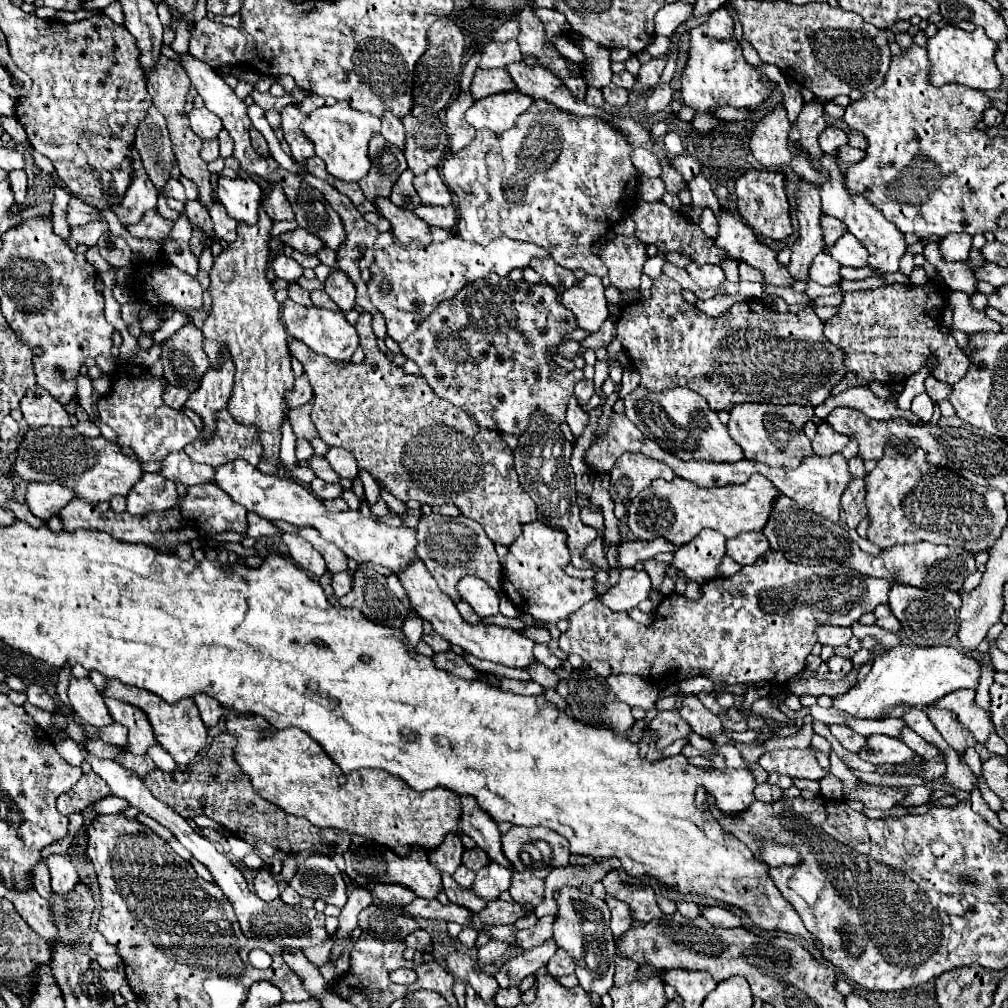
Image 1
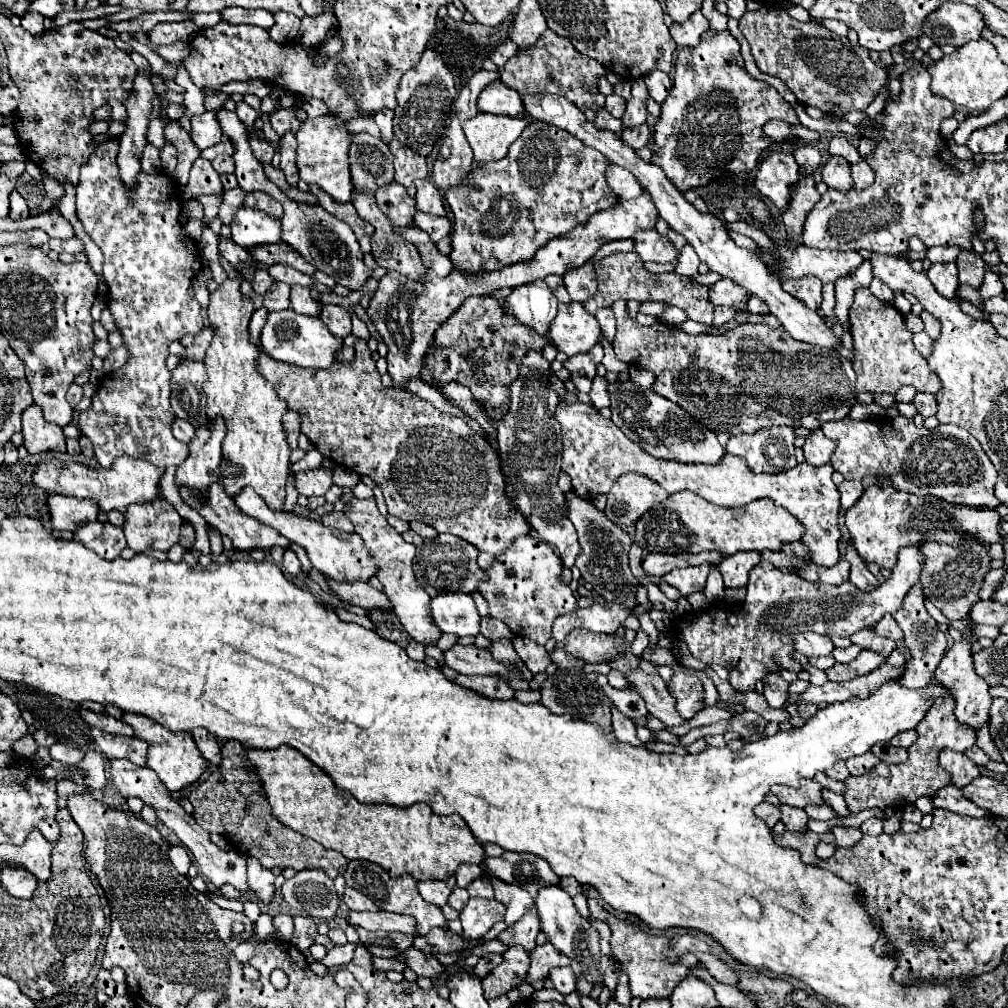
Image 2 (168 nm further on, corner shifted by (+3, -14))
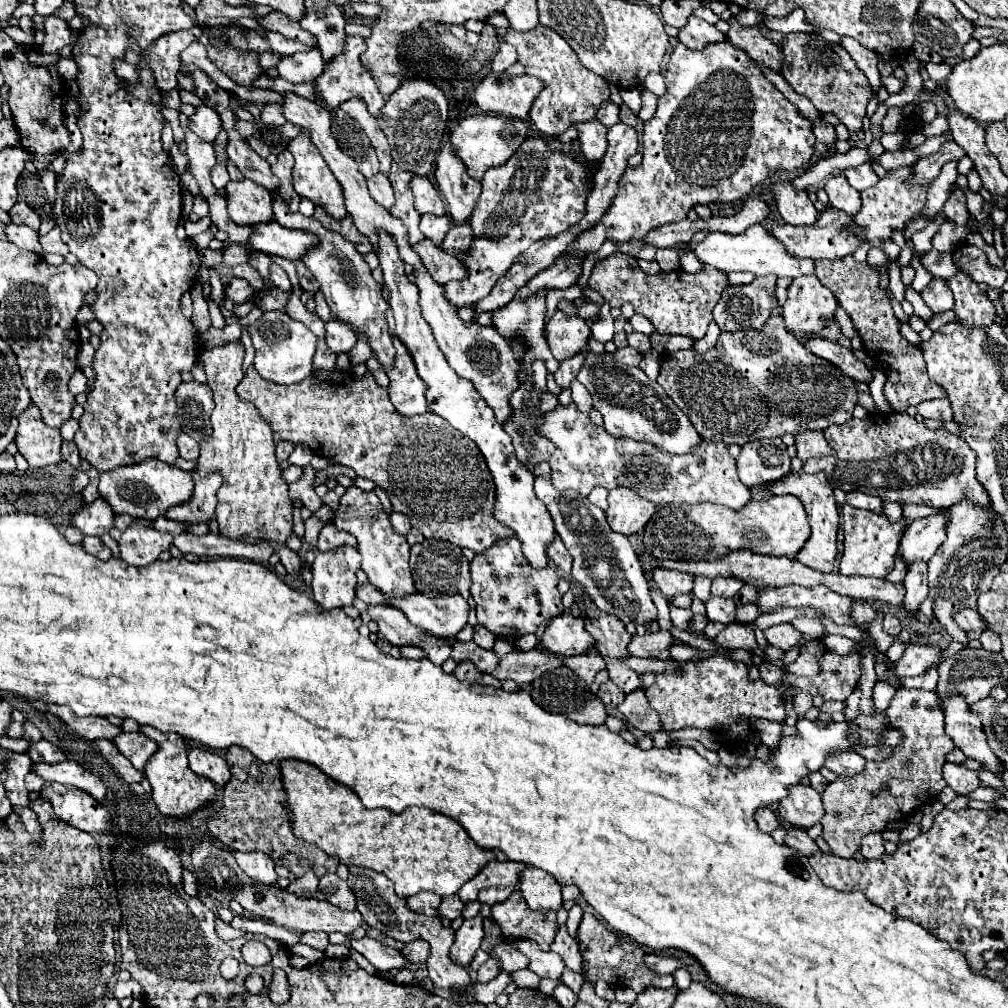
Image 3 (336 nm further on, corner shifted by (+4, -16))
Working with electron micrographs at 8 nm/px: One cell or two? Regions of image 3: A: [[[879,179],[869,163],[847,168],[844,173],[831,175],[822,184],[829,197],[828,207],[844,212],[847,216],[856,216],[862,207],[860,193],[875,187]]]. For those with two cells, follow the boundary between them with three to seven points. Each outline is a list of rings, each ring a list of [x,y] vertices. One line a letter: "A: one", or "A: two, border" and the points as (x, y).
A: two, border (844, 173), (844, 177), (859, 193)

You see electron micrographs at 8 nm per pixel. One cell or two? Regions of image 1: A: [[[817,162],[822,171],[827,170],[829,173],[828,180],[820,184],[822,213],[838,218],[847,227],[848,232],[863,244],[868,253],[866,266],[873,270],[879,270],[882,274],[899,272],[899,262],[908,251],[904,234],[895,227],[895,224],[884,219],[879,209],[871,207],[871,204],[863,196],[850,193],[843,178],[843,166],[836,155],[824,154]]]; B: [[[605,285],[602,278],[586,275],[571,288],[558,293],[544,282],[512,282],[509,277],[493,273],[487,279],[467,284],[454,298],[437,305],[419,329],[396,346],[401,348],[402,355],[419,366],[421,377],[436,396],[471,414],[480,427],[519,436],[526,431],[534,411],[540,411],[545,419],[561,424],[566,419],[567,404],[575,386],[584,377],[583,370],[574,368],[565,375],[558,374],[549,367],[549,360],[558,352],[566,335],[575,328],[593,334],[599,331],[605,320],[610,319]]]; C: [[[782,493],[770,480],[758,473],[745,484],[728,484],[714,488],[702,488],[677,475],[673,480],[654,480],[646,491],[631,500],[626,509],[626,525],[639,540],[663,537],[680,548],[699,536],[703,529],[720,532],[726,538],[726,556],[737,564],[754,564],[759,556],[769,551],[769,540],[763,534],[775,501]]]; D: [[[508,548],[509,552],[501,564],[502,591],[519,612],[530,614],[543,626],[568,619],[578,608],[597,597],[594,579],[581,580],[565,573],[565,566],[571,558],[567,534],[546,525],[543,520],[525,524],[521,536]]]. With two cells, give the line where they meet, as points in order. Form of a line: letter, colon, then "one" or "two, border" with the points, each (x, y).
A: one
B: two, border (558, 293), (558, 299), (574, 316), (576, 327)
C: two, border (761, 531), (742, 531), (734, 537), (726, 539)
D: one

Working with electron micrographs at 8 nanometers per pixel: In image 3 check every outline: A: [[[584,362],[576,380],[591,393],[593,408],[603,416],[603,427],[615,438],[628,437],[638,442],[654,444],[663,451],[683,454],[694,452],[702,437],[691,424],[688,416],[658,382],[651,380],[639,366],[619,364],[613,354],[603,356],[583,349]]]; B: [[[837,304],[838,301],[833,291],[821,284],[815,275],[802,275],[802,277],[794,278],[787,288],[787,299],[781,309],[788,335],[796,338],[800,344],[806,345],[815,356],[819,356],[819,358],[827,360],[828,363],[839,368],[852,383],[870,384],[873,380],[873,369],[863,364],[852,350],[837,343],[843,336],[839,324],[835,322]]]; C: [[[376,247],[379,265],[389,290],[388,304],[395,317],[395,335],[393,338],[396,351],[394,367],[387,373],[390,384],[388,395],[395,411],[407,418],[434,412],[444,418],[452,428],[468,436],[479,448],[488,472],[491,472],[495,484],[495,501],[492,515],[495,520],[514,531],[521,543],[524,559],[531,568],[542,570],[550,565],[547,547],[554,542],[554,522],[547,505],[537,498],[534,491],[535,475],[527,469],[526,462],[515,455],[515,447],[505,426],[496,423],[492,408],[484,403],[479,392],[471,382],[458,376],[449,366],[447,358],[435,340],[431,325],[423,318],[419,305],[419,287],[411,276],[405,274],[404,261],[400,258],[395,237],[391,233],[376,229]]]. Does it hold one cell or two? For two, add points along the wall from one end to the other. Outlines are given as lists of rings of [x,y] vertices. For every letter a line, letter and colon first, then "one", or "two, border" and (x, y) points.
A: one
B: two, border (836, 343), (829, 339), (819, 338), (814, 334), (806, 344)
C: two, border (395, 338), (406, 348), (414, 364), (415, 373), (426, 386), (424, 398), (430, 411)

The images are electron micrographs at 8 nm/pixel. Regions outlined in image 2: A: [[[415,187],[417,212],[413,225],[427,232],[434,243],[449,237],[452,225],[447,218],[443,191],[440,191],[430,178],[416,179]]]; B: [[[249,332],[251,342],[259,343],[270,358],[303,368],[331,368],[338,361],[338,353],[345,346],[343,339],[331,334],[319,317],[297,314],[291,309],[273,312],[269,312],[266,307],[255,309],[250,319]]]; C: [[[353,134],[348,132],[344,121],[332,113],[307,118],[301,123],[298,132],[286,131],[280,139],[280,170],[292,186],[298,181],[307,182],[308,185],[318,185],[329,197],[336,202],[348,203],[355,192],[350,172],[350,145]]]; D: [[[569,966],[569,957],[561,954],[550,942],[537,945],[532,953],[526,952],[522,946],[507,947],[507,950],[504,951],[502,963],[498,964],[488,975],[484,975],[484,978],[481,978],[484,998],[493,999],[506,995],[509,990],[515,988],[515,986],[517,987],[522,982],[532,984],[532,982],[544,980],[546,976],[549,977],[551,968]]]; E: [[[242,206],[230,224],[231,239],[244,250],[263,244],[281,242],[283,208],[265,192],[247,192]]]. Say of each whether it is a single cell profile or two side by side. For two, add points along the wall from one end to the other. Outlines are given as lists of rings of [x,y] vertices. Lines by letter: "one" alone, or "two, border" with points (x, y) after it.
A: two, border (417, 211), (432, 214), (446, 216)
B: two, border (269, 312), (261, 328), (258, 337), (259, 342)
C: two, border (295, 133), (295, 164), (300, 179)
D: two, border (529, 953), (530, 965), (524, 975), (524, 981)
E: two, border (243, 205), (256, 207), (268, 215), (281, 220)

